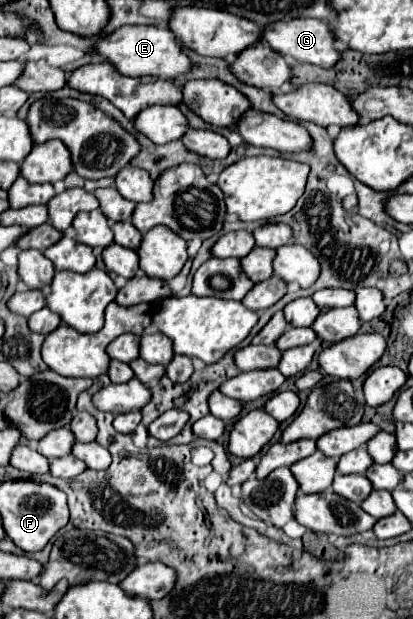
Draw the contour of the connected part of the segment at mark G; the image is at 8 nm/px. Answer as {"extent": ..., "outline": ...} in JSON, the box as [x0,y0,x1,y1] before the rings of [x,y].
{"extent":[262,18,338,66],"outline":[[[292,18],[286,22],[274,22],[270,26],[264,26],[262,40],[276,50],[278,54],[296,60],[296,62],[308,62],[316,66],[334,66],[338,60],[338,50],[334,48],[334,36],[326,22],[314,20],[314,18]]]}

